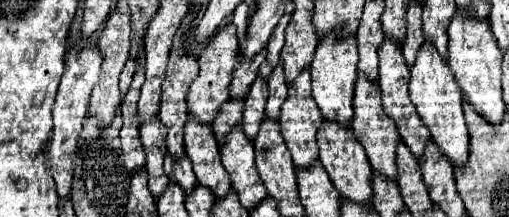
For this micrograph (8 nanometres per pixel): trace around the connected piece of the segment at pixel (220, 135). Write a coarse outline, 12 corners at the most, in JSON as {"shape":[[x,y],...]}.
{"shape":[[227,100],[213,120],[217,142],[243,118],[243,100]]}

